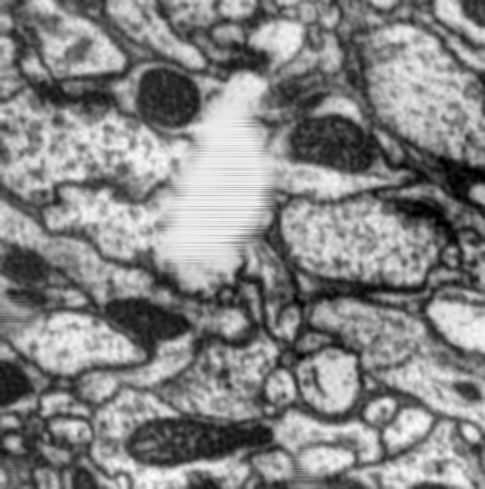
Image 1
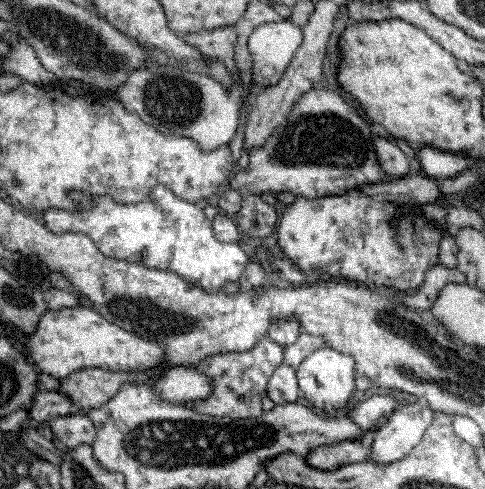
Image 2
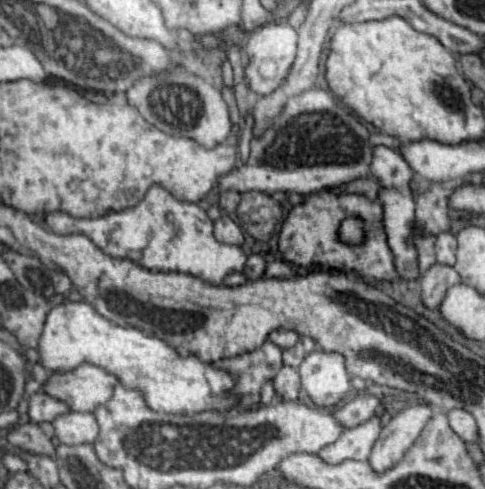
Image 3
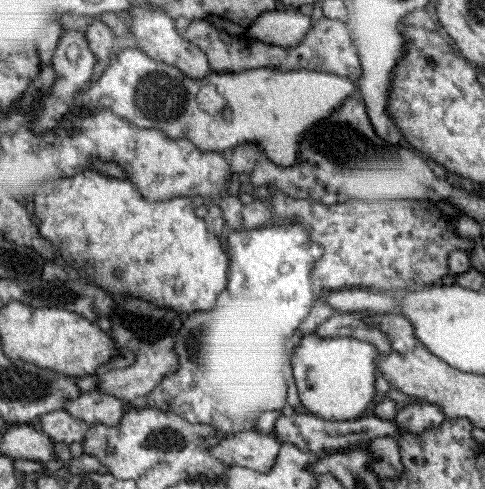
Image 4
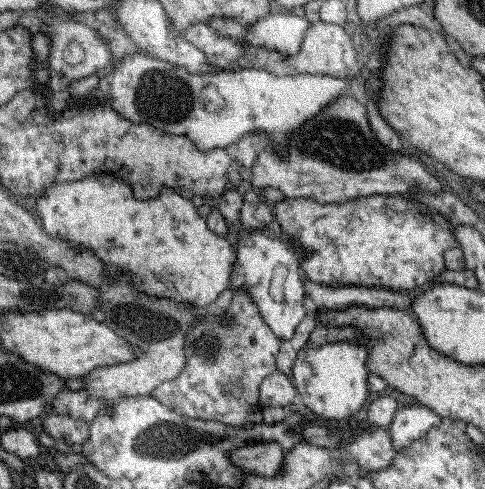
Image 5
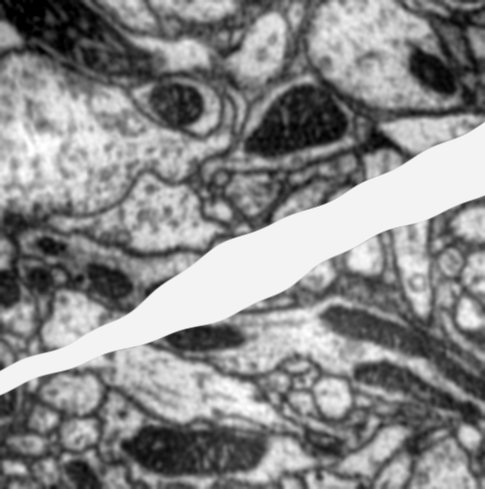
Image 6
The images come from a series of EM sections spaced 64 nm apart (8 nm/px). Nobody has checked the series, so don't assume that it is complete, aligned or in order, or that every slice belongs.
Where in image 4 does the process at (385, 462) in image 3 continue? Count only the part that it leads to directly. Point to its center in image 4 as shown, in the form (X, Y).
(415, 419)

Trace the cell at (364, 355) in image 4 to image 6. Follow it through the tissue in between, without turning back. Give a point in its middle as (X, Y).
(334, 396)

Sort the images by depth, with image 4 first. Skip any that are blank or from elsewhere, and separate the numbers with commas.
4, 5, 1, 2, 3, 6

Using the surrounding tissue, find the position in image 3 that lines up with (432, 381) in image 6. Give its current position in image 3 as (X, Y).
(424, 365)

